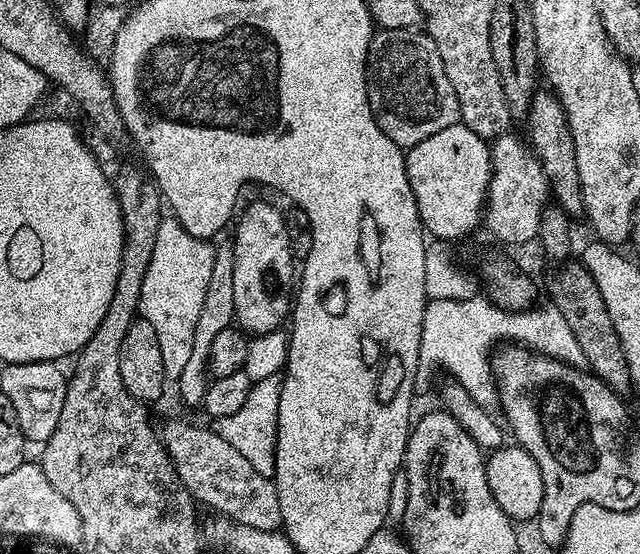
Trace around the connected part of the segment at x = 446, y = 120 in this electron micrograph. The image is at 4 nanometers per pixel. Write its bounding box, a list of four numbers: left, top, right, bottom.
[367,29,460,149]

